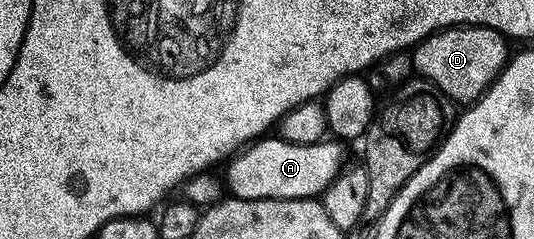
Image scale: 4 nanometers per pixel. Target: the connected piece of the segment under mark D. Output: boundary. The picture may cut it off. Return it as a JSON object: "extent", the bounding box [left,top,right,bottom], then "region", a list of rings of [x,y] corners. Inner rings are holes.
{"extent":[412,24,511,106],"region":[[[483,24],[443,28],[433,32],[412,49],[413,66],[418,77],[429,80],[443,94],[461,106],[468,106],[485,95],[490,84],[504,70],[511,55],[506,37]]]}

